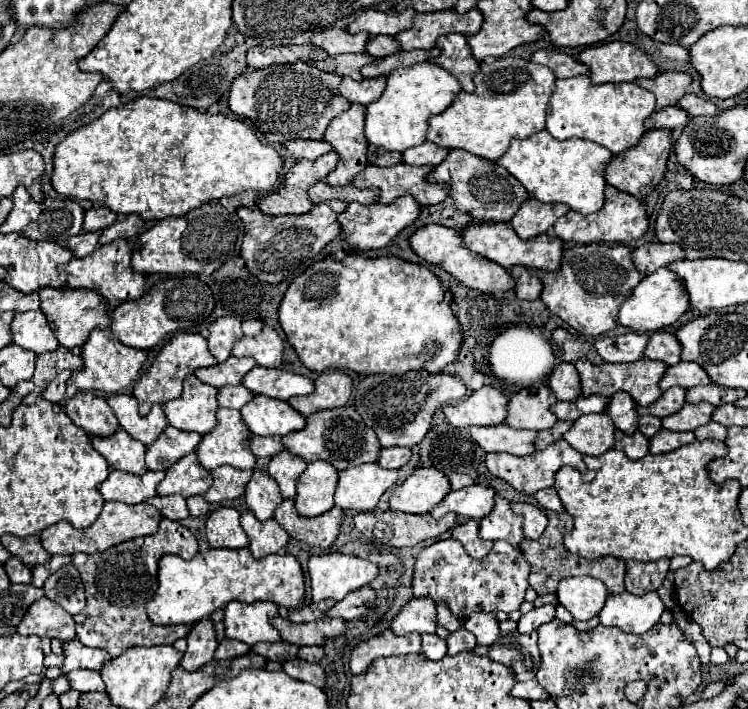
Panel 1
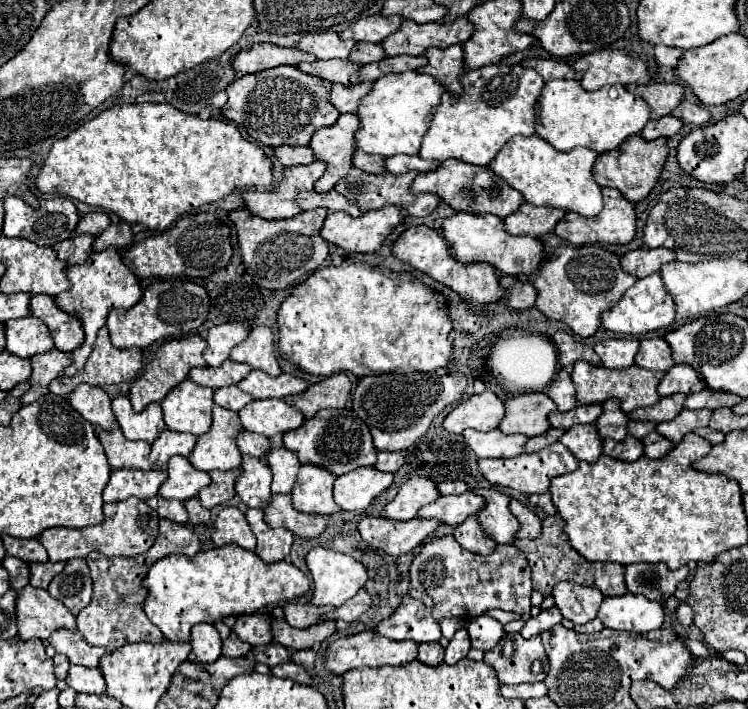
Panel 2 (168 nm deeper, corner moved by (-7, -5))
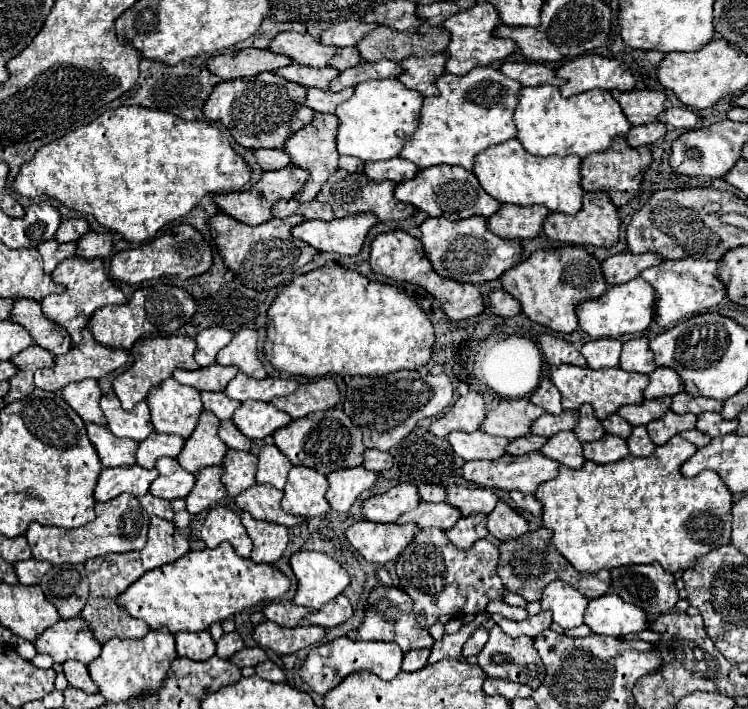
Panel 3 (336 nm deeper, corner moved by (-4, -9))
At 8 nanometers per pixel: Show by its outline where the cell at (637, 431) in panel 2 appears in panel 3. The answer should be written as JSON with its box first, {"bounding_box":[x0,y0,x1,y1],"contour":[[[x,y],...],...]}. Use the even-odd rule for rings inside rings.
{"bounding_box":[602,414,632,438],"contour":[[[610,414],[608,418],[604,418],[602,426],[608,434],[620,436],[620,438],[628,438],[628,434],[632,432],[632,426],[628,422],[624,422],[624,418],[620,418],[618,414]]]}

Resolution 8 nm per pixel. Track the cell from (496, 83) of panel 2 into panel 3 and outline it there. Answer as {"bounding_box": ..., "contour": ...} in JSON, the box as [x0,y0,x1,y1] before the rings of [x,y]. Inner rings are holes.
{"bounding_box":[400,66,520,170],"contour":[[[482,66],[464,76],[442,74],[436,78],[436,86],[440,94],[424,98],[418,128],[406,138],[400,158],[420,168],[448,164],[472,170],[476,154],[516,136],[512,110],[516,108],[516,90],[520,90],[520,84],[500,74],[500,70]]]}

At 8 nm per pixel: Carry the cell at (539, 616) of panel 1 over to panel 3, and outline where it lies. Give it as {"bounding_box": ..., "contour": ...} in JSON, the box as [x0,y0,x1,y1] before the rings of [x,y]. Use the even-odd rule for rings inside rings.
{"bounding_box":[490,612,552,638],"contour":[[[540,612],[540,614],[530,616],[530,618],[526,618],[526,620],[520,620],[520,622],[512,622],[512,620],[498,618],[498,616],[490,616],[490,618],[492,618],[496,624],[500,624],[500,628],[502,628],[508,636],[512,636],[512,638],[516,638],[516,636],[530,636],[530,638],[534,638],[536,634],[544,632],[544,630],[550,628],[550,624],[552,624],[552,614],[548,614],[548,612]]]}

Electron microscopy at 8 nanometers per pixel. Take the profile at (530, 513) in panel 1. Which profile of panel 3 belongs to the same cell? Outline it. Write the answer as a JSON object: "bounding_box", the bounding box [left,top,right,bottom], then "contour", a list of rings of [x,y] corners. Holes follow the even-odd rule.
{"bounding_box":[486,502,528,542],"contour":[[[498,502],[496,508],[488,514],[486,528],[492,536],[496,536],[500,542],[504,540],[514,540],[520,538],[522,534],[528,532],[528,522],[512,510],[506,502]]]}

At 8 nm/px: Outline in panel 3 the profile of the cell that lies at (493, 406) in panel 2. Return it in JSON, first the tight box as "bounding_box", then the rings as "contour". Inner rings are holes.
{"bounding_box":[430,390,486,436],"contour":[[[470,390],[466,396],[460,396],[454,406],[436,422],[430,424],[430,432],[434,436],[448,436],[452,430],[460,432],[474,432],[480,426],[480,420],[484,420],[486,404],[484,396],[476,390]]]}

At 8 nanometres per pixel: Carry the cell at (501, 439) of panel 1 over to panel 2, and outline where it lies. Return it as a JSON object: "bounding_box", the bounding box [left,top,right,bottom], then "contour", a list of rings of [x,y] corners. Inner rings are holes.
{"bounding_box":[465,430,527,458],"contour":[[[465,430],[465,442],[479,458],[515,458],[525,454],[527,436],[523,434],[503,434],[501,430],[477,432]]]}

